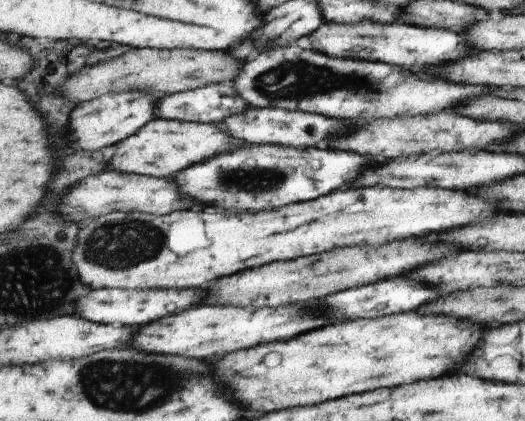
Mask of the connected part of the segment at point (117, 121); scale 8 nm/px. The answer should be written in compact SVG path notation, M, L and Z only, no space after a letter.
M126 91L107 92L107 95L101 95L97 99L93 99L93 101L79 103L71 111L71 123L69 123L73 147L75 149L83 149L83 151L93 151L93 149L101 149L105 145L113 145L113 143L133 135L135 131L141 129L141 126L153 119L156 99L151 97L149 93Z

